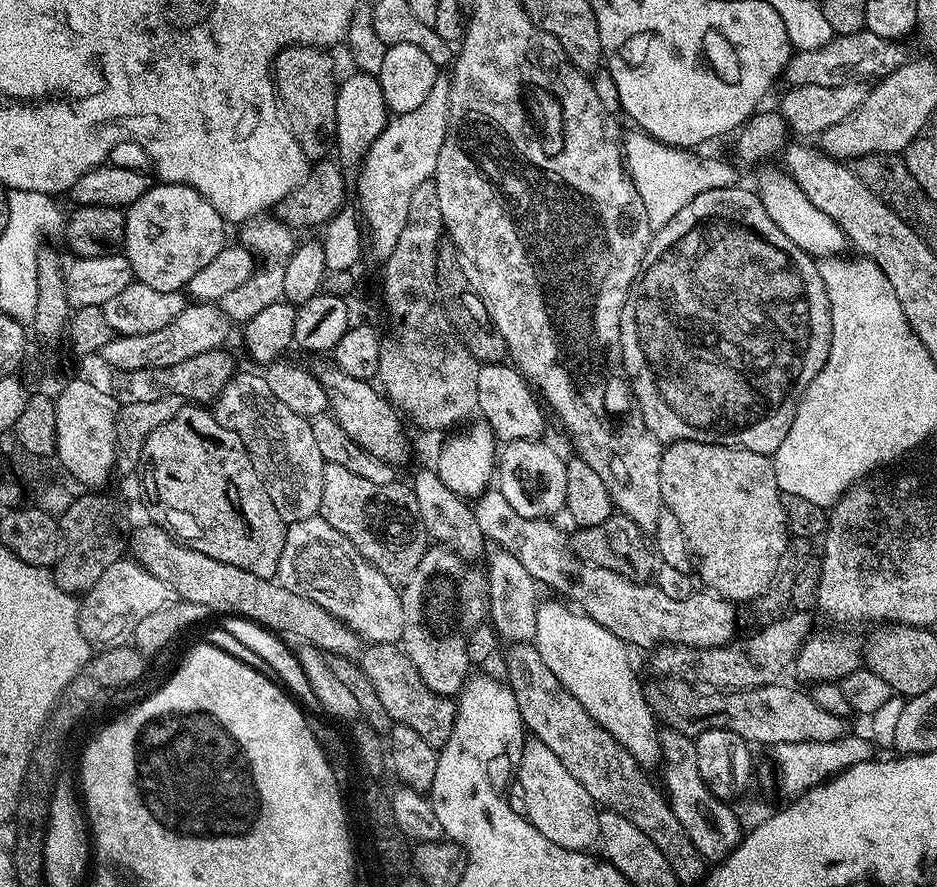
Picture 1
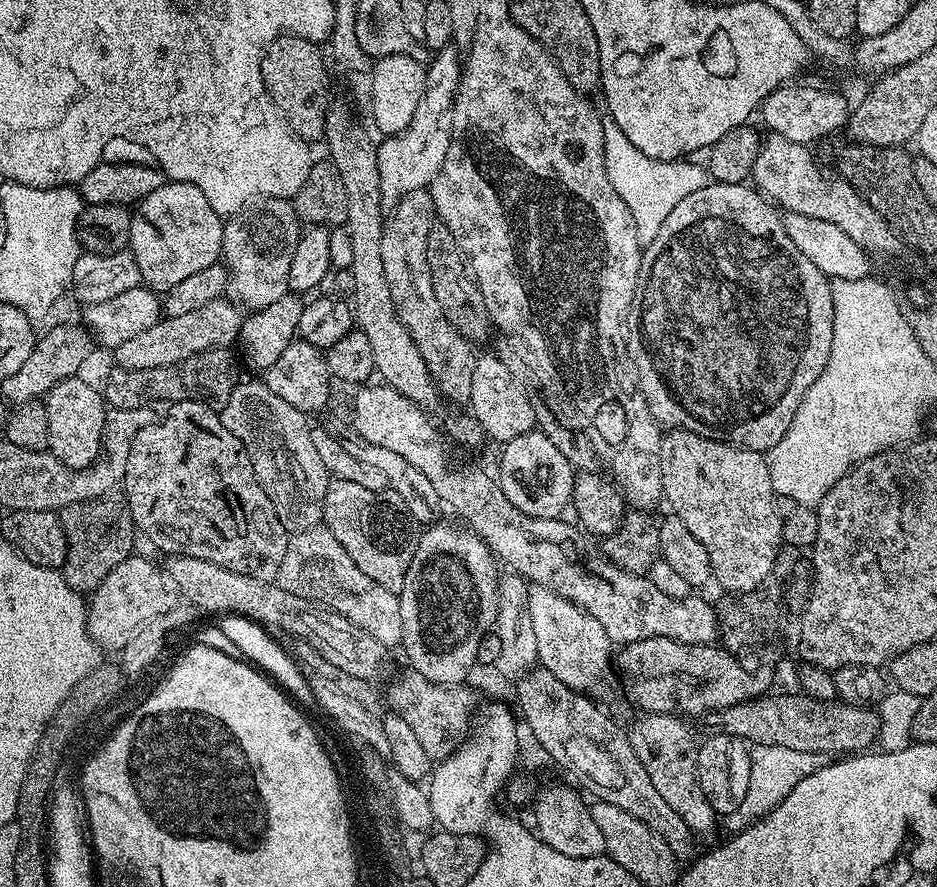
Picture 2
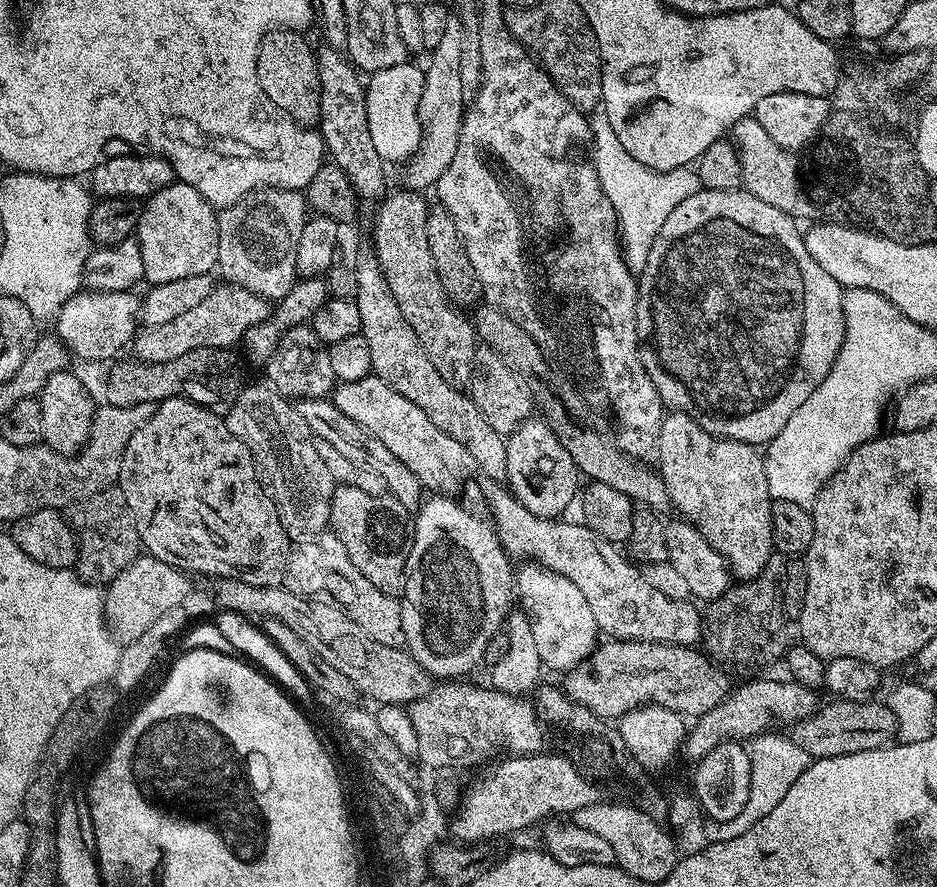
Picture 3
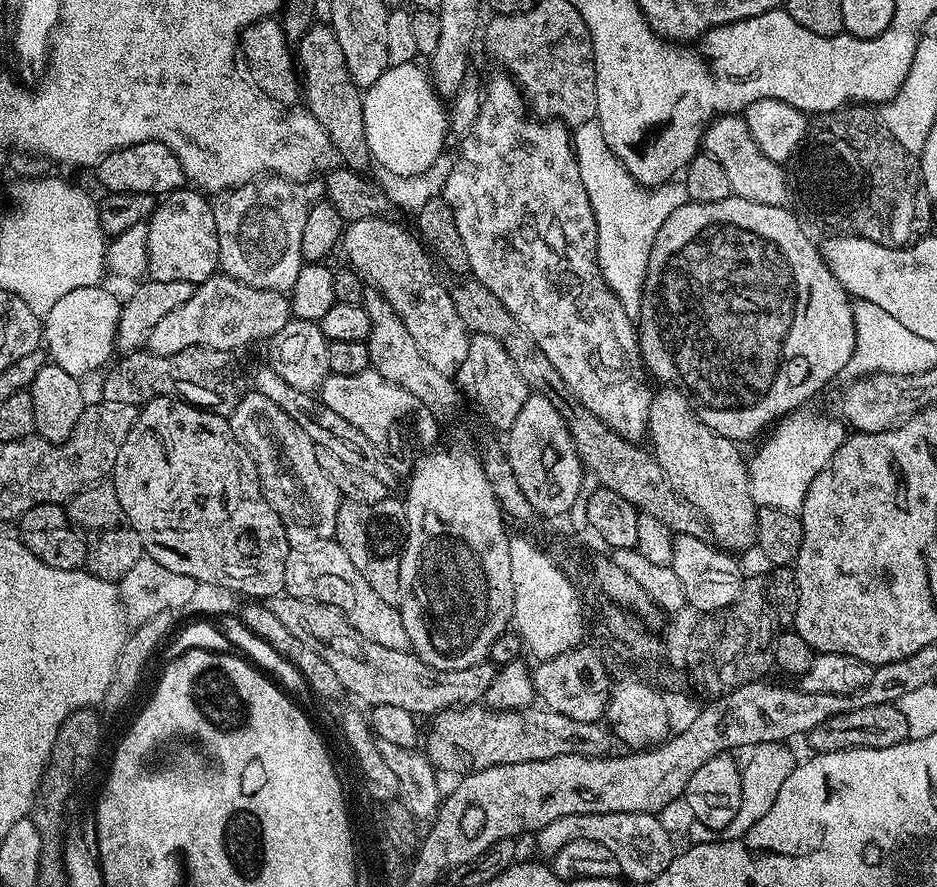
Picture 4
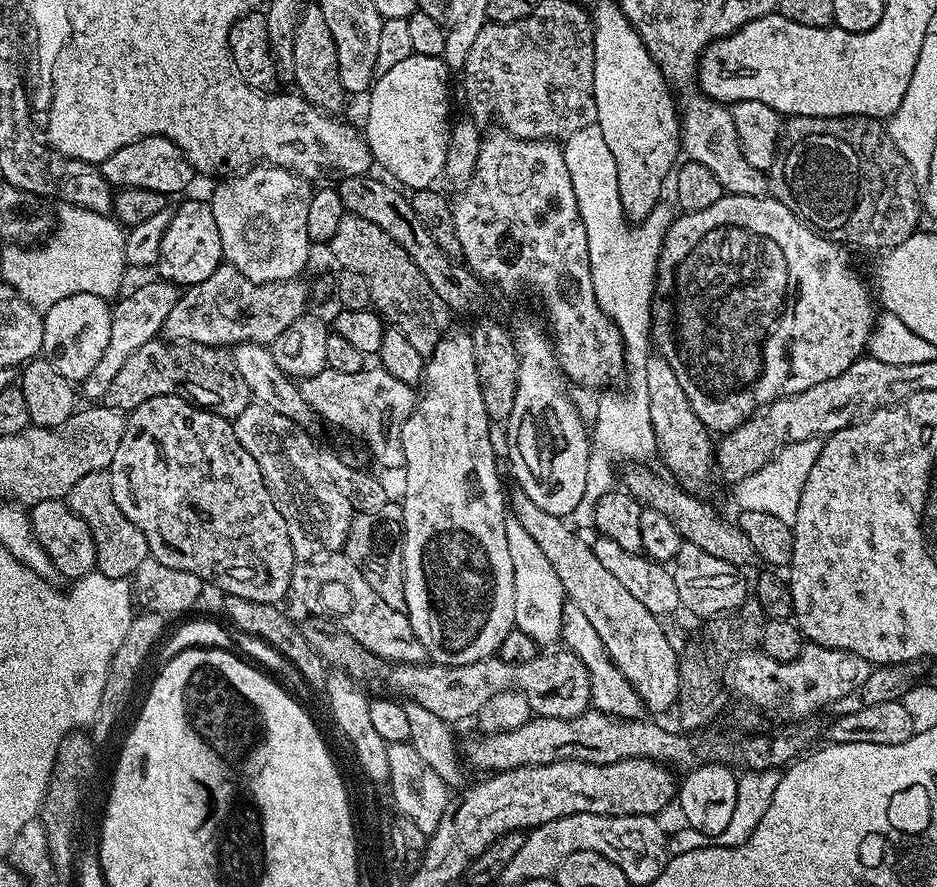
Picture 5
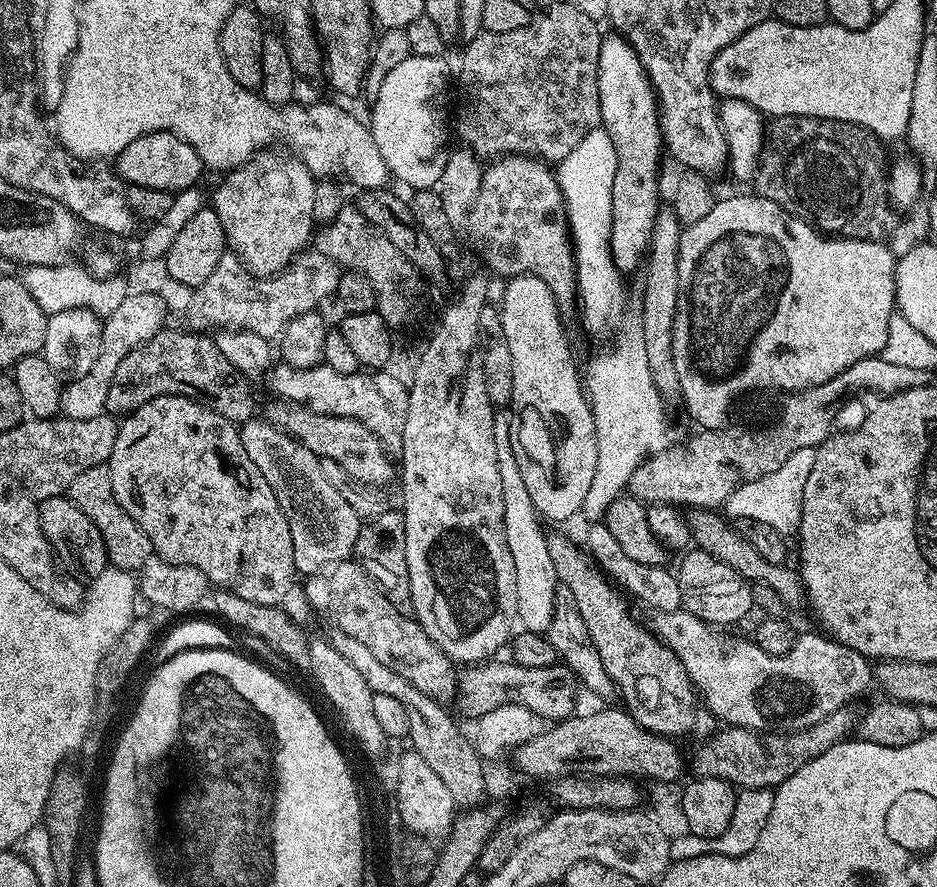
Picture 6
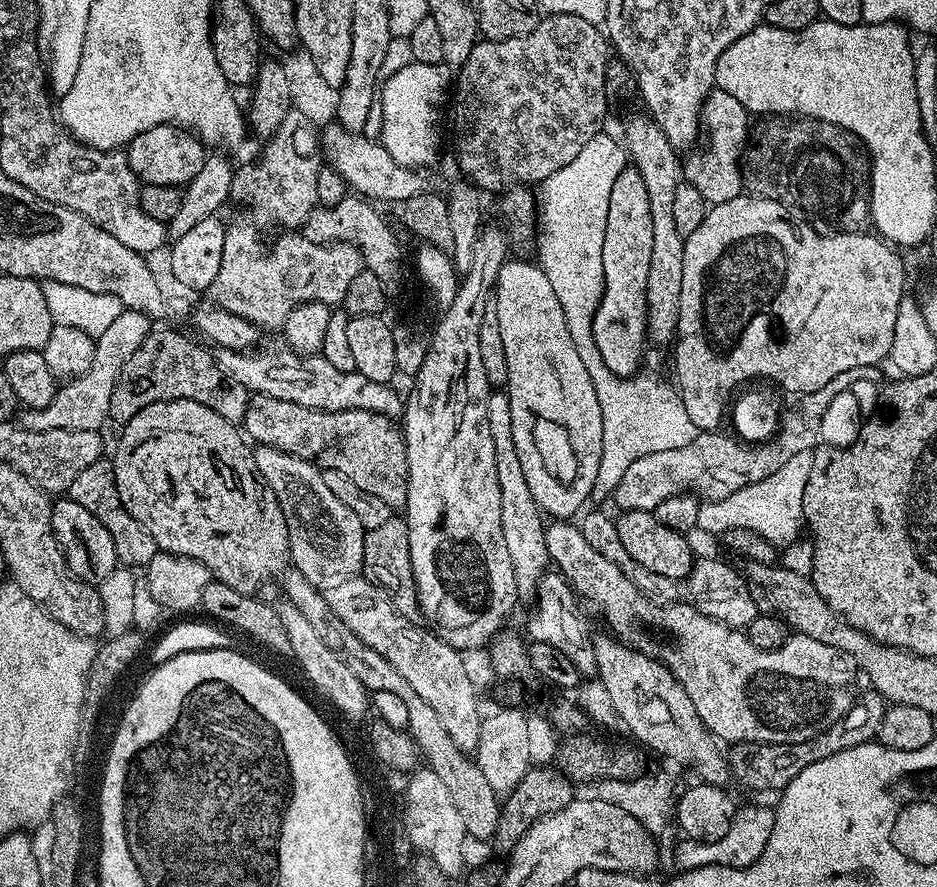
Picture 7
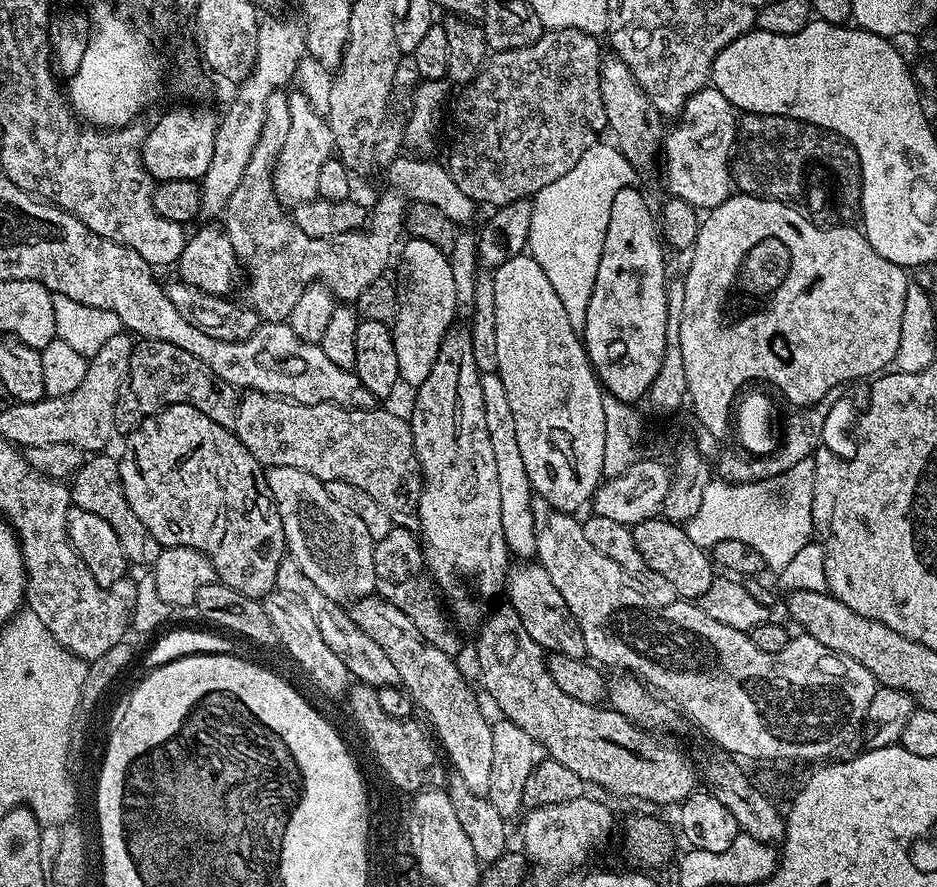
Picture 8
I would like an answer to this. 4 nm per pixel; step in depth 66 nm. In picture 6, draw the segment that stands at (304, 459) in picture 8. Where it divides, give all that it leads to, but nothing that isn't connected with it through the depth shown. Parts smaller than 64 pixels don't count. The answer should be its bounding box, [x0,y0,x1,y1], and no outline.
[262,403,397,490]

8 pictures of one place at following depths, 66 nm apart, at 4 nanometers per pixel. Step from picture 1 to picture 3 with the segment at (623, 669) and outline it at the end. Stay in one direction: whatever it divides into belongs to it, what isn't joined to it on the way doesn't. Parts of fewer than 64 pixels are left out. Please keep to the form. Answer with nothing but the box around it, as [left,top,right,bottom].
[514,562,598,674]

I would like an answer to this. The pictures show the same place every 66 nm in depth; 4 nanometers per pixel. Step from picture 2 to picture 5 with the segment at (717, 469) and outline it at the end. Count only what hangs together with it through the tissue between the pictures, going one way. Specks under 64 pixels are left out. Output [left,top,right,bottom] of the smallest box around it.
[642,354,714,494]

